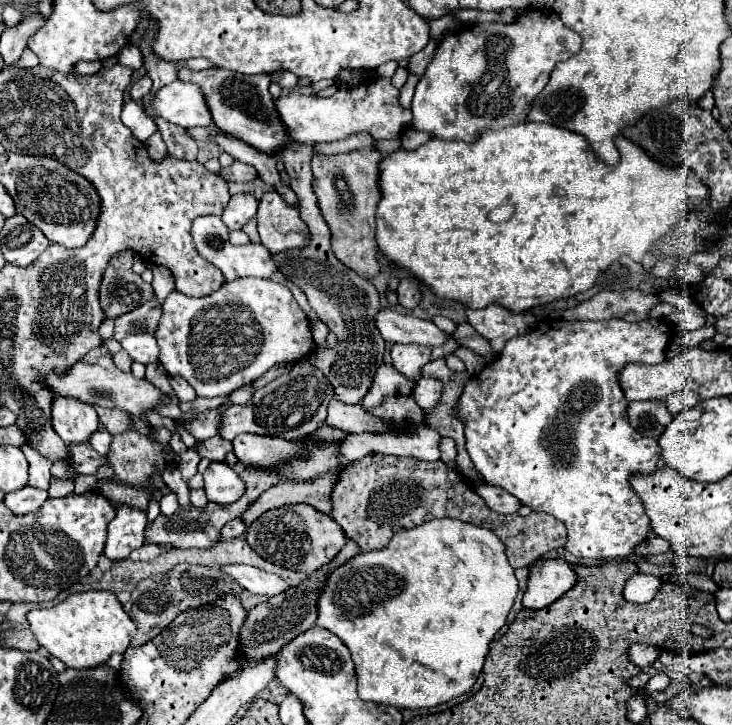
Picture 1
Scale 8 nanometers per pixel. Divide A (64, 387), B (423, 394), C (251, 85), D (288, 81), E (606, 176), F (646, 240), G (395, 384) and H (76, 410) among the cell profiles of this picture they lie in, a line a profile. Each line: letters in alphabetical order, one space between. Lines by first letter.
A
B
C
D
E F
G
H

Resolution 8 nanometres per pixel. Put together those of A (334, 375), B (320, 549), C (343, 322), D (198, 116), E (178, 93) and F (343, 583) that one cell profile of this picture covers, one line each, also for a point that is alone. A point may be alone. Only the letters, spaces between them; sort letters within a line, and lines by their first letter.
A C
B
D E
F

